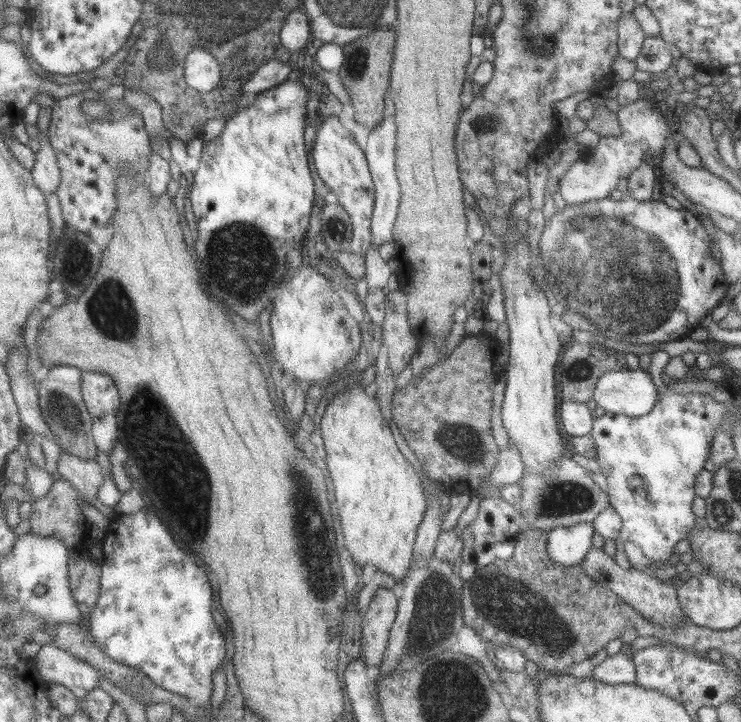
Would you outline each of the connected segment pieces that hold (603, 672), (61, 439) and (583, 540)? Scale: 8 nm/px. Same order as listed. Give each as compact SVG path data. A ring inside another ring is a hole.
M620 651L613 656L607 656L602 662L595 665L591 677L605 684L631 684L635 682L635 667L631 654Z
M60 365L49 370L45 379L40 381L39 398L44 419L49 423L56 442L63 451L72 453L82 459L97 460L100 451L93 438L93 415L84 401L82 393L82 378L85 372L79 368Z
M580 522L571 526L556 526L546 532L546 553L555 564L571 566L579 564L591 547L591 522Z

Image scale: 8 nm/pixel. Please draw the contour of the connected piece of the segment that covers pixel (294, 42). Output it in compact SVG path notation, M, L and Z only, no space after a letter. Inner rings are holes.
M293 9L287 15L287 24L283 26L280 33L283 46L293 52L301 54L303 48L307 46L309 40L314 39L312 23L307 13L301 12L299 9Z

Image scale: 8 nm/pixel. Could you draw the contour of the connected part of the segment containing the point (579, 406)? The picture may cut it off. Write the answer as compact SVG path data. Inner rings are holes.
M562 400L558 409L561 430L565 436L585 436L591 430L594 414L585 403Z

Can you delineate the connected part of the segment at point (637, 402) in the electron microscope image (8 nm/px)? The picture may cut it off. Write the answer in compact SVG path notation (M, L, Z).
M621 366L596 380L592 398L604 412L635 418L653 408L657 388L647 371Z

